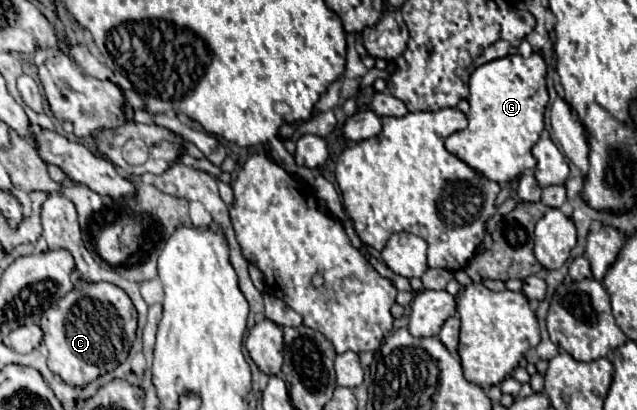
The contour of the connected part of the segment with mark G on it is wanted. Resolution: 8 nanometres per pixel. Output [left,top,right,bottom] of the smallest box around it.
[445,52,549,184]

